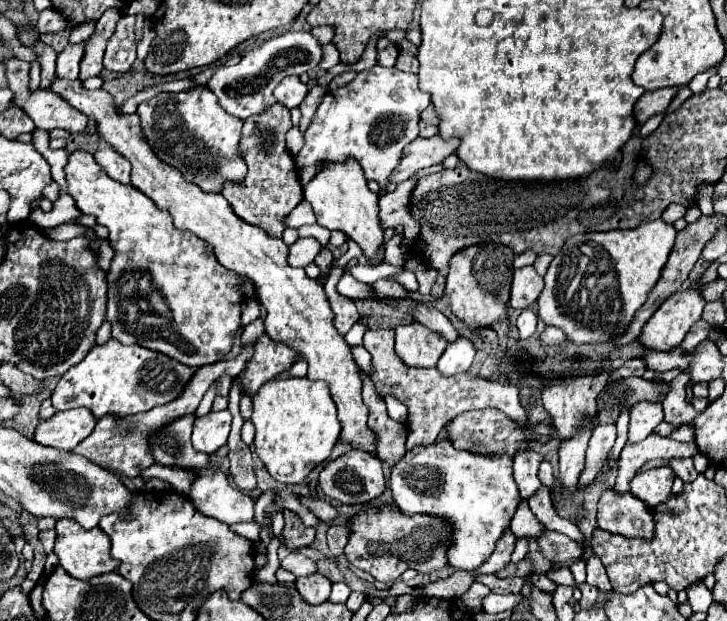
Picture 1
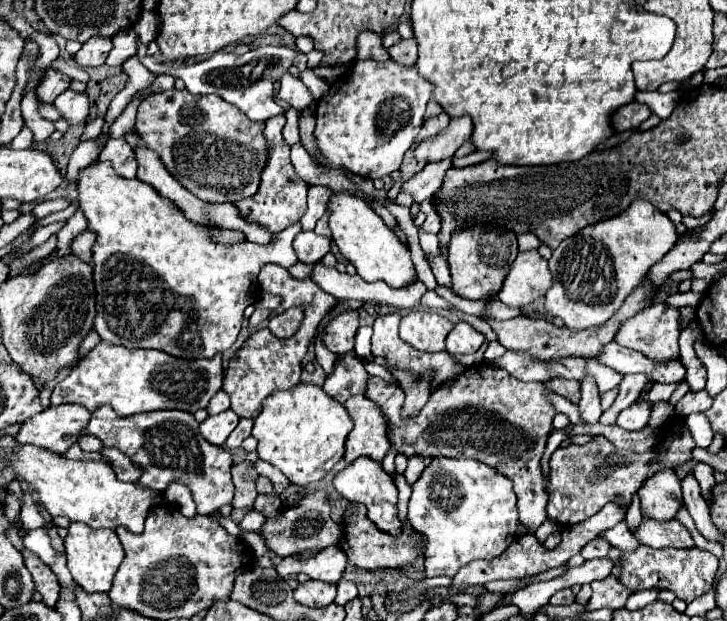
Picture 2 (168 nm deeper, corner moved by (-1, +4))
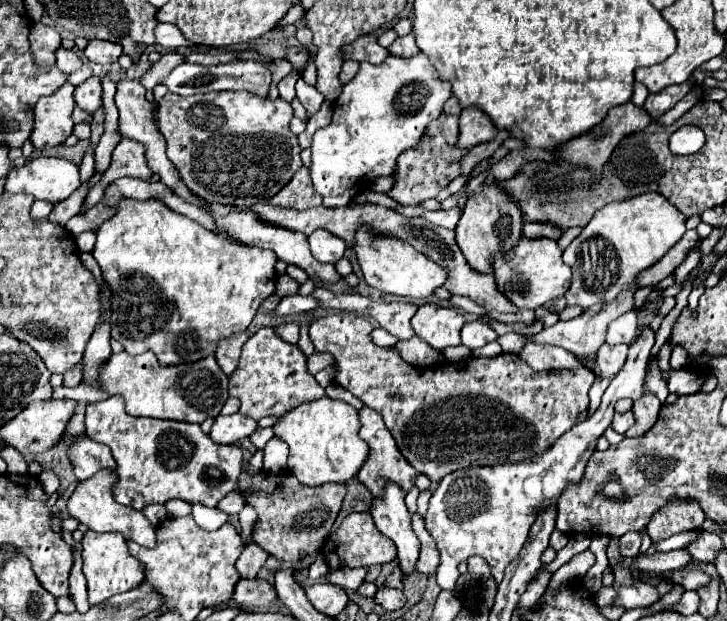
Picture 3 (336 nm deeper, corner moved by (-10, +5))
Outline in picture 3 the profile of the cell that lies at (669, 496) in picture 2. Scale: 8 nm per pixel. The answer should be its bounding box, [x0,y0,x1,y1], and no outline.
[647,501,705,541]

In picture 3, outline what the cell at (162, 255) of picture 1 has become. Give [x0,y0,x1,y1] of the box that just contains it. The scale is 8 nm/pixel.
[93,199,277,367]

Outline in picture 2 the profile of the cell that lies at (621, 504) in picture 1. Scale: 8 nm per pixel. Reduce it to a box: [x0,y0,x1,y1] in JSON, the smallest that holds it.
[632,518,694,548]

